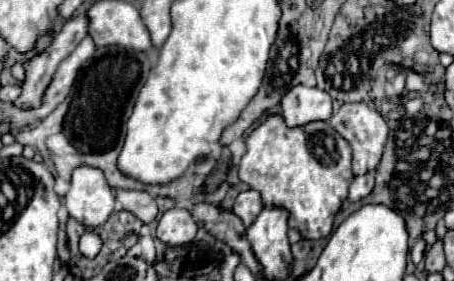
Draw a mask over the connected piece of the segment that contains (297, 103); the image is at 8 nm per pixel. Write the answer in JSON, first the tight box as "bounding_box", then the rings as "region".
{"bounding_box":[281,86,331,126],"region":[[[295,86],[285,94],[281,100],[285,124],[305,126],[315,120],[329,120],[331,118],[331,98],[323,90],[309,88],[309,86]]]}

